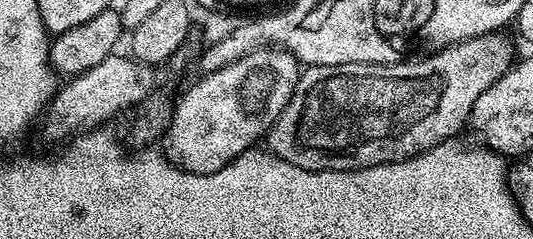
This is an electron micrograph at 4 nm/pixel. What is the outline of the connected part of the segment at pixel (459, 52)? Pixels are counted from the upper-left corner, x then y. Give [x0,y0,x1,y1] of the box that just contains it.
[267,32,515,170]

